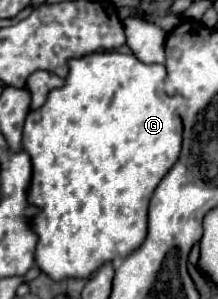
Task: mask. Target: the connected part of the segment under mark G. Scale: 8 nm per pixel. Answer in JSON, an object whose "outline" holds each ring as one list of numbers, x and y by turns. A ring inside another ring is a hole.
{"outline":[[95,52,95,54,83,56,83,58,77,58,75,64,69,64,69,74,65,78,65,86,55,88,41,108,31,110,27,114,25,128,23,128,23,150,31,156,31,164,33,164,33,180,31,180,31,188,29,188,29,202,41,210,33,218,33,230,39,236,35,262,53,280,89,278,101,264,105,264,117,256,125,258,135,248,139,248,139,244,143,244,143,240,147,236,147,206,149,206,151,194,157,188,157,184,161,182,161,178,177,162,179,152,181,152,183,124,181,124,181,118,177,114,181,98,171,98,165,94,165,90,163,90,165,76,167,76,167,72,165,72,163,64,143,64,135,54]]}

